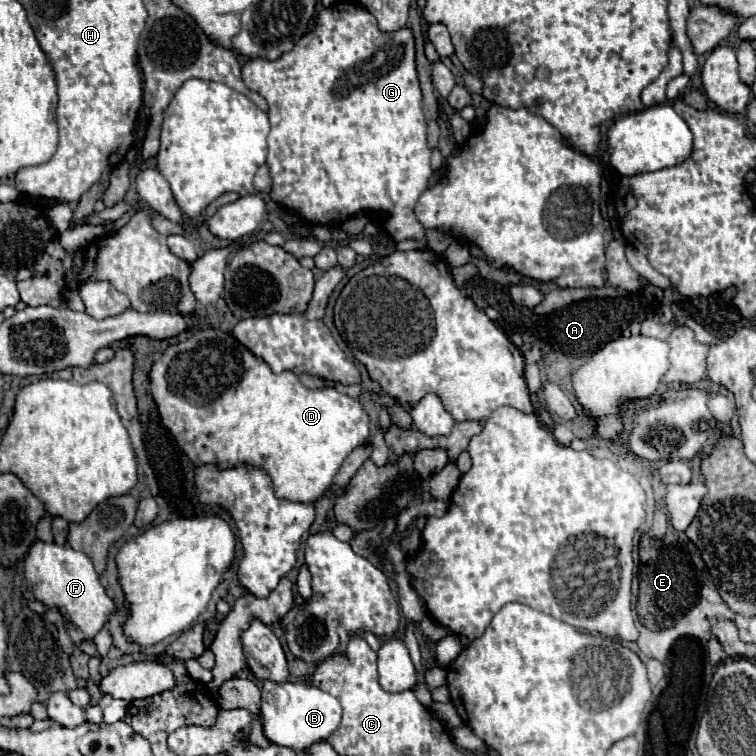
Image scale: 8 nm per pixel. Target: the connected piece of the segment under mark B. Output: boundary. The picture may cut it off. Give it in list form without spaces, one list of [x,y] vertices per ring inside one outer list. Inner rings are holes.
[[[265,680],[261,688],[261,718],[263,718],[263,734],[269,742],[307,752],[315,742],[329,738],[339,728],[341,704],[335,696],[301,682],[277,684]]]

